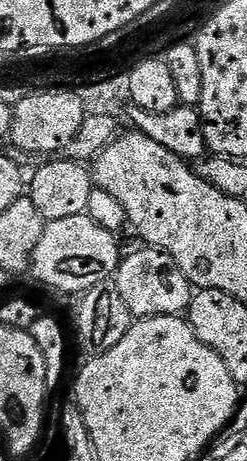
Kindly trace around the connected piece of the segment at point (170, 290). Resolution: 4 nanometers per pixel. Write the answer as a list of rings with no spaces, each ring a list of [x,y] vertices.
[[[141,246],[138,252],[133,252],[122,259],[120,266],[115,273],[115,283],[119,294],[123,297],[123,302],[127,302],[127,310],[131,310],[134,318],[144,318],[147,316],[179,316],[188,309],[193,301],[194,287],[189,279],[175,266],[175,262],[166,252],[160,252],[157,248]]]

